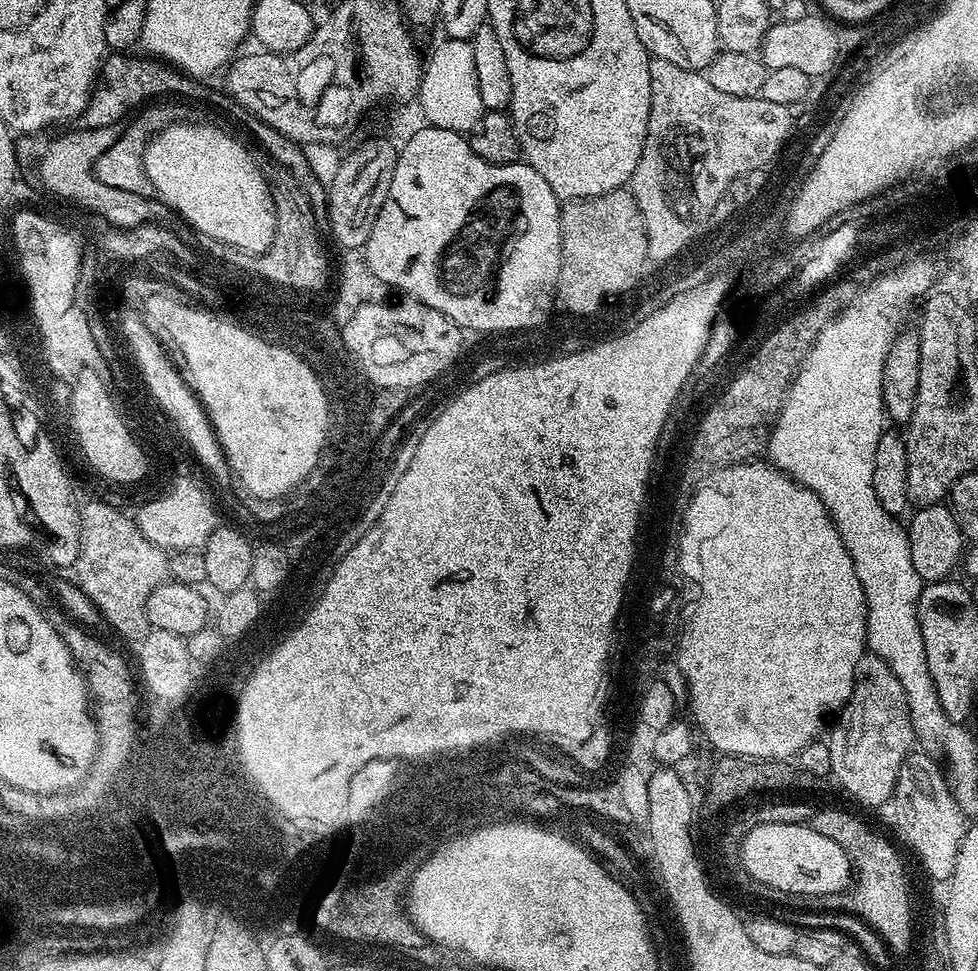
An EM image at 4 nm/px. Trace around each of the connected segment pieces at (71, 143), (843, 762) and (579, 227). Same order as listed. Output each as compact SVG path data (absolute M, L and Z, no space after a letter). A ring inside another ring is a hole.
M123 123L110 126L98 126L98 130L80 128L76 132L68 132L60 136L44 152L40 160L40 180L60 200L70 198L73 205L81 204L101 216L105 225L113 228L135 229L146 224L161 223L180 229L183 235L193 237L193 229L183 223L179 216L160 198L150 198L143 194L130 194L128 188L114 190L114 186L106 186L106 182L98 182L94 174L94 166L118 138L122 138L125 125Z
M865 651L864 656L858 658L852 696L835 720L836 725L833 728L831 725L826 732L831 775L840 779L841 786L858 803L868 808L887 805L892 799L904 760L913 751L916 731L912 728L906 690L902 690L902 682L894 678L894 670L890 670L885 660L870 651Z
M624 188L591 196L588 200L567 201L560 209L560 233L564 251L561 292L572 309L595 308L602 296L624 288L624 284L628 284L624 282L624 278L628 278L628 268L644 260L644 230L637 216L637 203L631 191Z

